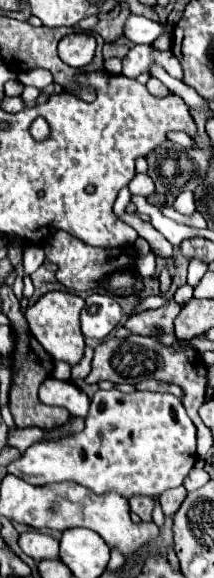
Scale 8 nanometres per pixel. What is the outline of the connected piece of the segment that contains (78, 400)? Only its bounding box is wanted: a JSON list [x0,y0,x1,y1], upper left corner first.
[39,378,91,418]

